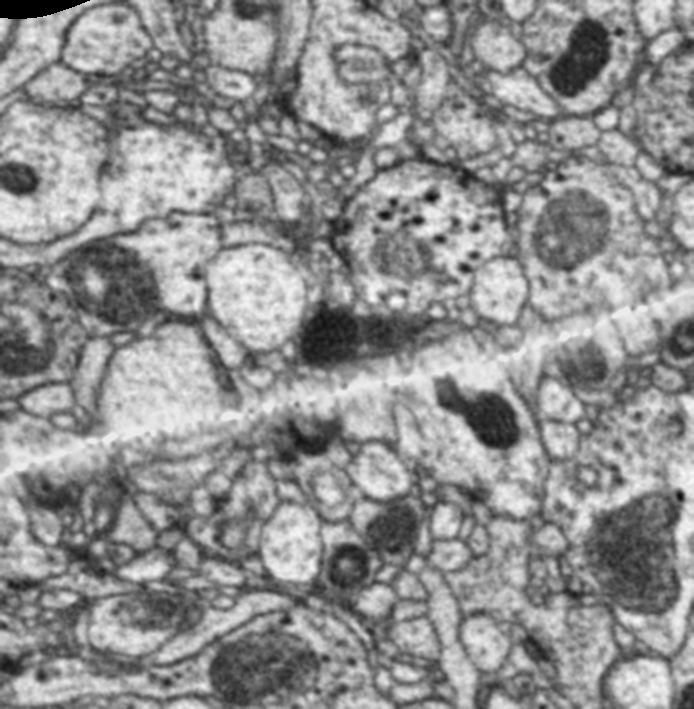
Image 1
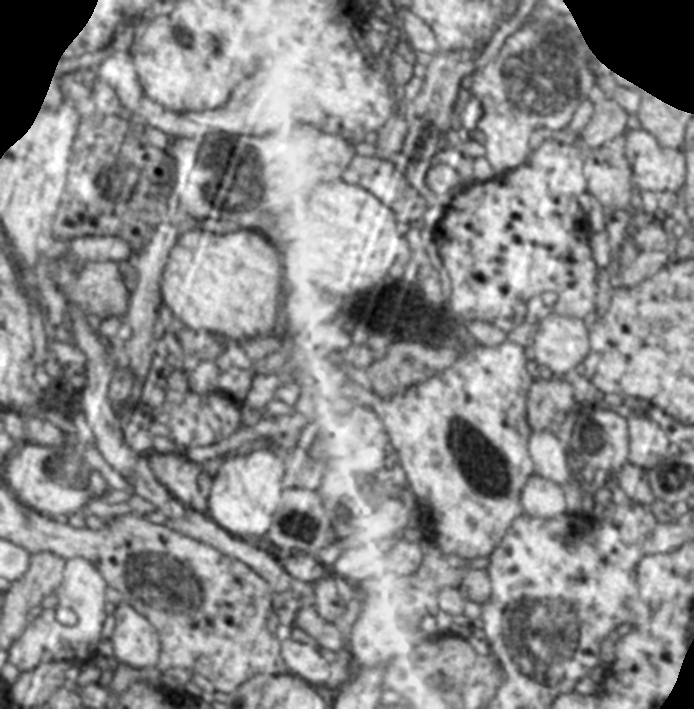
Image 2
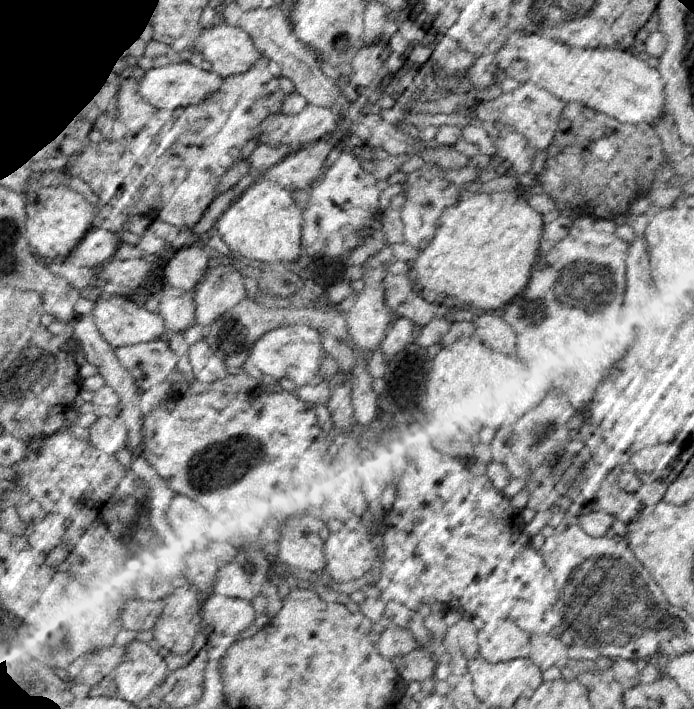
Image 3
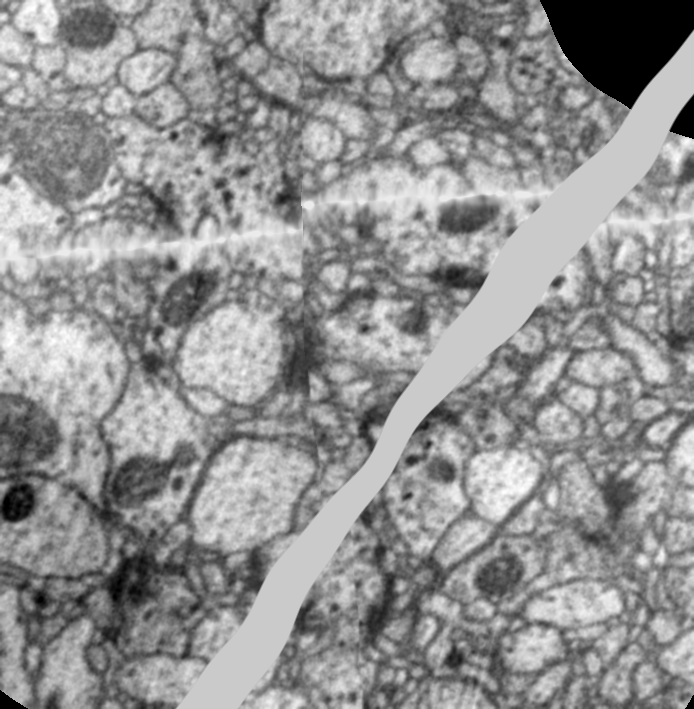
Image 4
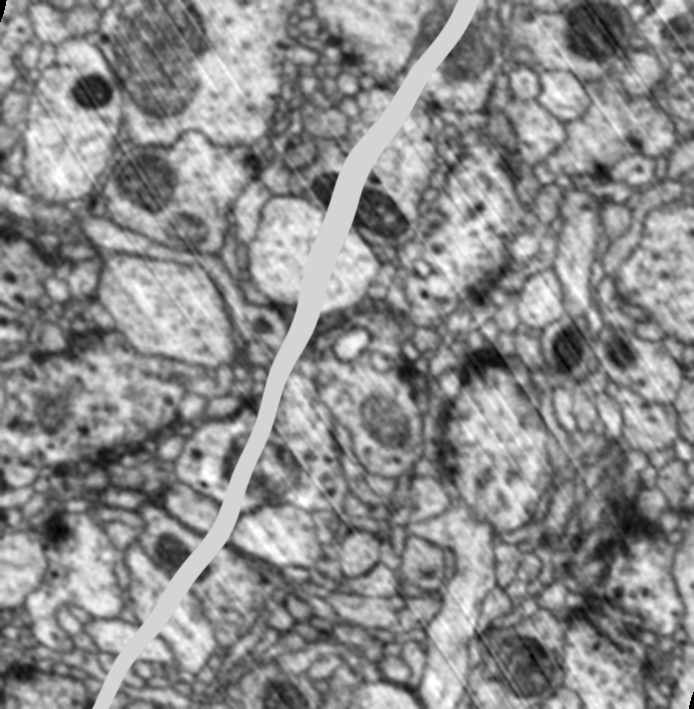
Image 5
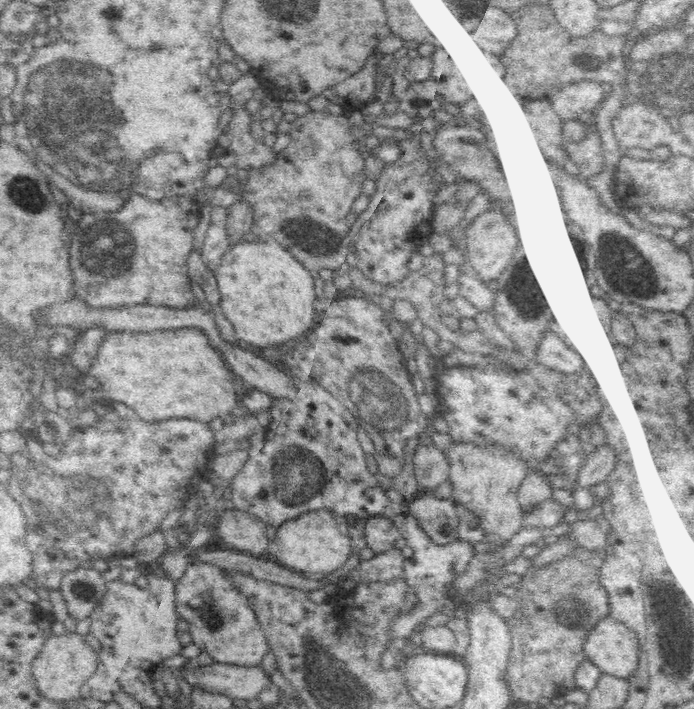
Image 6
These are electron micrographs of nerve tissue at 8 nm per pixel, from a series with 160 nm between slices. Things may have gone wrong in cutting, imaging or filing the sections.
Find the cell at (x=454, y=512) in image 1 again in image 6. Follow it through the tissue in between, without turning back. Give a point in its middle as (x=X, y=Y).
(x=432, y=466)

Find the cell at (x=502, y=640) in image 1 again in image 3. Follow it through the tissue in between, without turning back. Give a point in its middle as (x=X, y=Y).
(x=119, y=321)

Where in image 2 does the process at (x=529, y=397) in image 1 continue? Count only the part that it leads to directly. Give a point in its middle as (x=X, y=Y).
(x=545, y=399)

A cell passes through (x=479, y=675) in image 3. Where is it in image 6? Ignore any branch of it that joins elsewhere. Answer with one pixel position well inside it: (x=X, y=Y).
(x=493, y=30)

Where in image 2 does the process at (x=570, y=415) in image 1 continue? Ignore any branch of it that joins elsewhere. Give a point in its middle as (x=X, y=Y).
(x=546, y=450)

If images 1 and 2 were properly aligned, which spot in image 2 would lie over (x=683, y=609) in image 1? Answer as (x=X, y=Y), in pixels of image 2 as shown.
(x=564, y=705)

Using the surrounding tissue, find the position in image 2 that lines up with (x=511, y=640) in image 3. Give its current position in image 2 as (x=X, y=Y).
(x=601, y=163)

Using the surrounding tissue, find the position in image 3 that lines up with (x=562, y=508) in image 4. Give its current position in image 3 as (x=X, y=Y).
(x=200, y=185)

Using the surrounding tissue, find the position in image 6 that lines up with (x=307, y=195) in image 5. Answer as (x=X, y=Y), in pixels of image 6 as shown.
(x=262, y=232)

